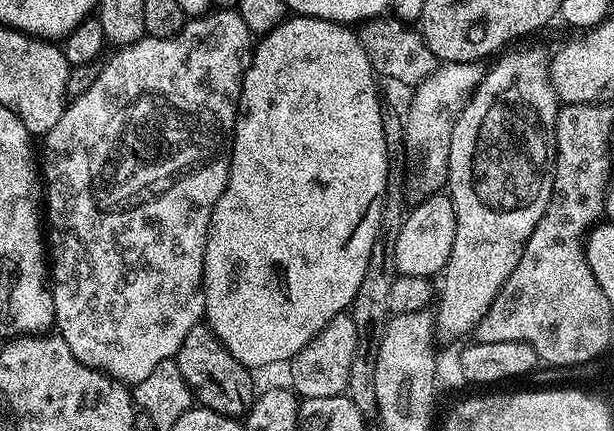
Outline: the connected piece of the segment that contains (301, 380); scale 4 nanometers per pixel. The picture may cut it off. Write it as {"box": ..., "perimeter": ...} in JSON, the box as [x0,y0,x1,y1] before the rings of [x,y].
{"box":[290,312,358,399],"perimeter":[[[351,312],[332,317],[302,351],[290,362],[292,368],[291,388],[304,399],[326,399],[341,396],[347,390],[350,379],[350,363],[354,360],[354,347],[358,347],[358,331],[354,327]]]}

